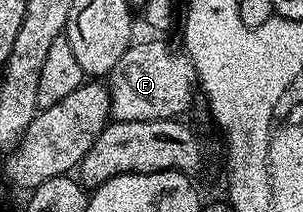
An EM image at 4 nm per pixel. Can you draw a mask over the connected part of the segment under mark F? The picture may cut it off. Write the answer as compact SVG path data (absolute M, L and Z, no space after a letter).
M150 39L147 43L131 42L108 76L111 120L152 121L185 116L194 91L196 95L196 76L190 56L178 51L158 39Z

